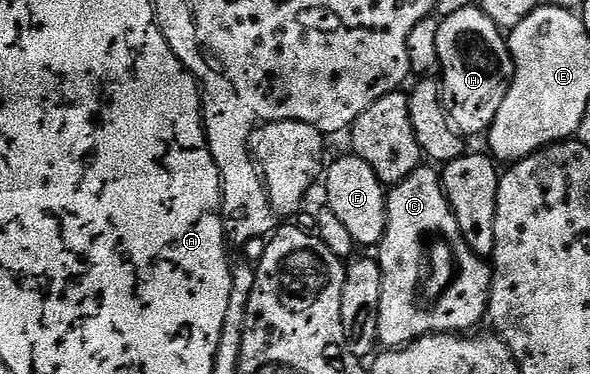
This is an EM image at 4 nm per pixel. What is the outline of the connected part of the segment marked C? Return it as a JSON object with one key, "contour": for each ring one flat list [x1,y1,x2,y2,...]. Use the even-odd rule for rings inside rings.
{"contour":[[423,164,418,167,418,169,414,170,408,177,404,180,400,180,399,182,393,183,389,187,388,193,386,195,386,231,384,232,384,236,382,237,380,245,376,250,376,257,378,262,381,264,383,271,382,276,382,287,380,288,380,316,378,317,378,341,381,343,383,347,386,348,401,348,403,346,408,346,410,343,415,342,417,338,425,338,427,334,456,334,459,336,465,335,467,332,474,332,478,325,481,322,485,323,488,318,488,311,490,308,490,289,492,288,492,284,494,283,494,272,491,266,491,263,487,261,485,258,478,257,477,254,467,253,466,257,466,266,459,265,457,267,456,273,454,275,453,282,447,288,446,293,442,295,442,297,438,298,437,301,433,303,434,306,431,310,421,310,418,307,418,294,420,298,420,278,418,282,418,278,414,273,418,270,418,253,422,250,422,241,425,240,426,234,438,234,434,236,441,236,446,240,455,240,461,239,462,233,460,232,460,224,456,220,456,216,454,215,454,207,450,205,450,197,446,195,446,190,442,186,442,175,439,173,437,169,433,165],[398,269,402,274,390,274,390,270]]}

